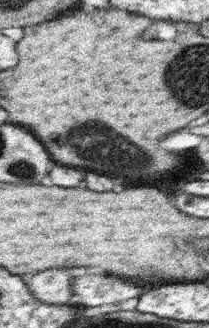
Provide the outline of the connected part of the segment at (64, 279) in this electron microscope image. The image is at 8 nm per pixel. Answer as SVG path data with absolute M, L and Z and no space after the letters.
M45 270L43 274L35 274L28 282L31 292L37 300L47 304L68 304L74 292L71 290L74 284L73 270Z

